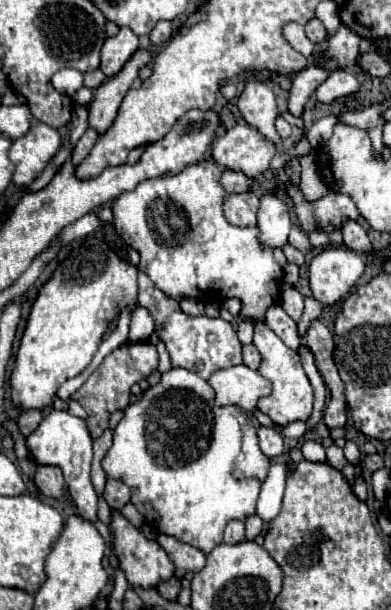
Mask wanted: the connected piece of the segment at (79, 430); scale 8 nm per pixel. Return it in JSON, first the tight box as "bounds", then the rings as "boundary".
{"bounds":[27,411,111,543],"boundary":[[[51,411],[49,415],[43,417],[41,425],[27,437],[27,449],[33,455],[37,465],[55,465],[63,471],[65,483],[69,487],[69,493],[79,509],[79,515],[91,523],[95,523],[97,531],[103,535],[105,543],[111,543],[111,531],[105,523],[99,521],[97,517],[97,493],[91,485],[91,459],[93,459],[93,449],[91,449],[91,435],[87,429],[87,423],[79,417],[69,415],[67,411]]]}

